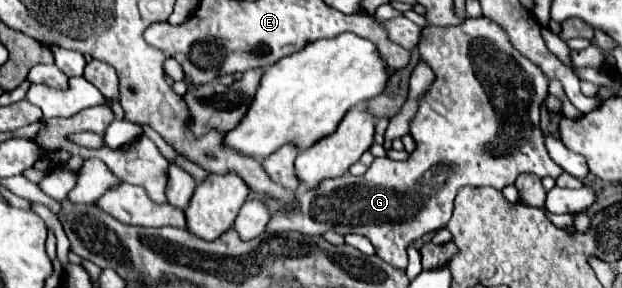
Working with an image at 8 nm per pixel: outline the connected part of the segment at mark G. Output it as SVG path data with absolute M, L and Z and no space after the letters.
M487 17L467 19L459 27L425 27L419 43L421 59L435 73L435 83L421 99L419 111L410 123L410 135L417 139L417 149L405 161L391 161L387 157L375 159L365 175L335 177L319 183L315 189L297 193L297 209L283 213L279 209L269 225L269 233L297 231L303 235L323 235L337 231L341 235L359 233L367 237L377 255L395 269L407 267L407 245L429 231L439 231L447 225L453 211L455 195L461 187L495 187L513 185L519 173L535 173L539 177L559 177L563 169L549 157L543 131L539 127L541 101L547 97L547 75L511 45L507 33Z

